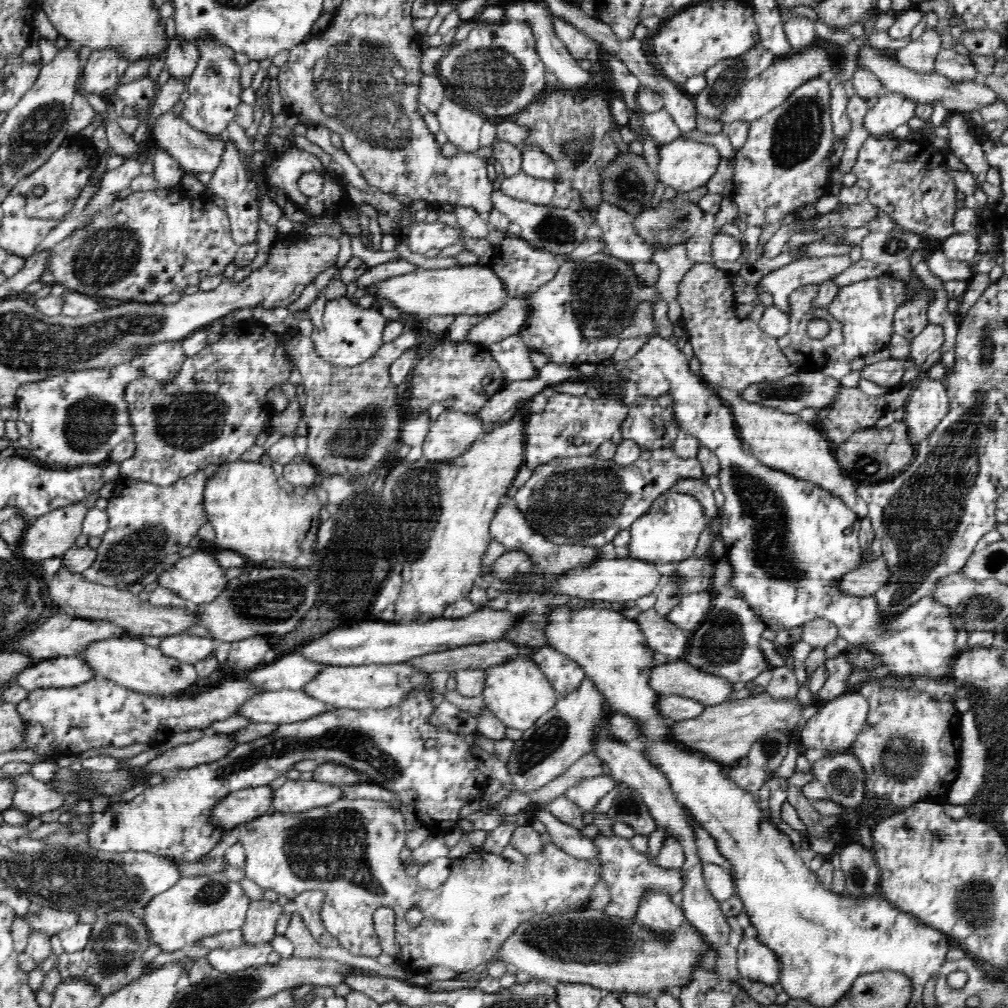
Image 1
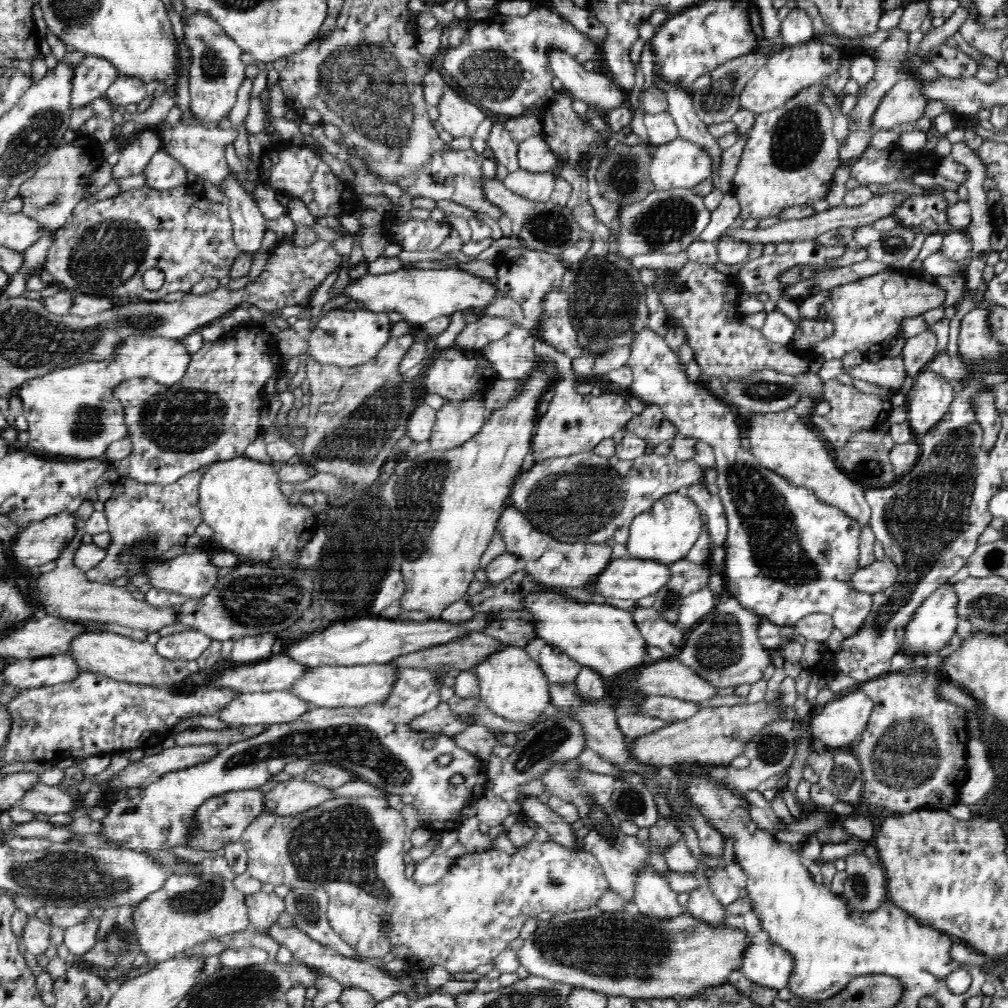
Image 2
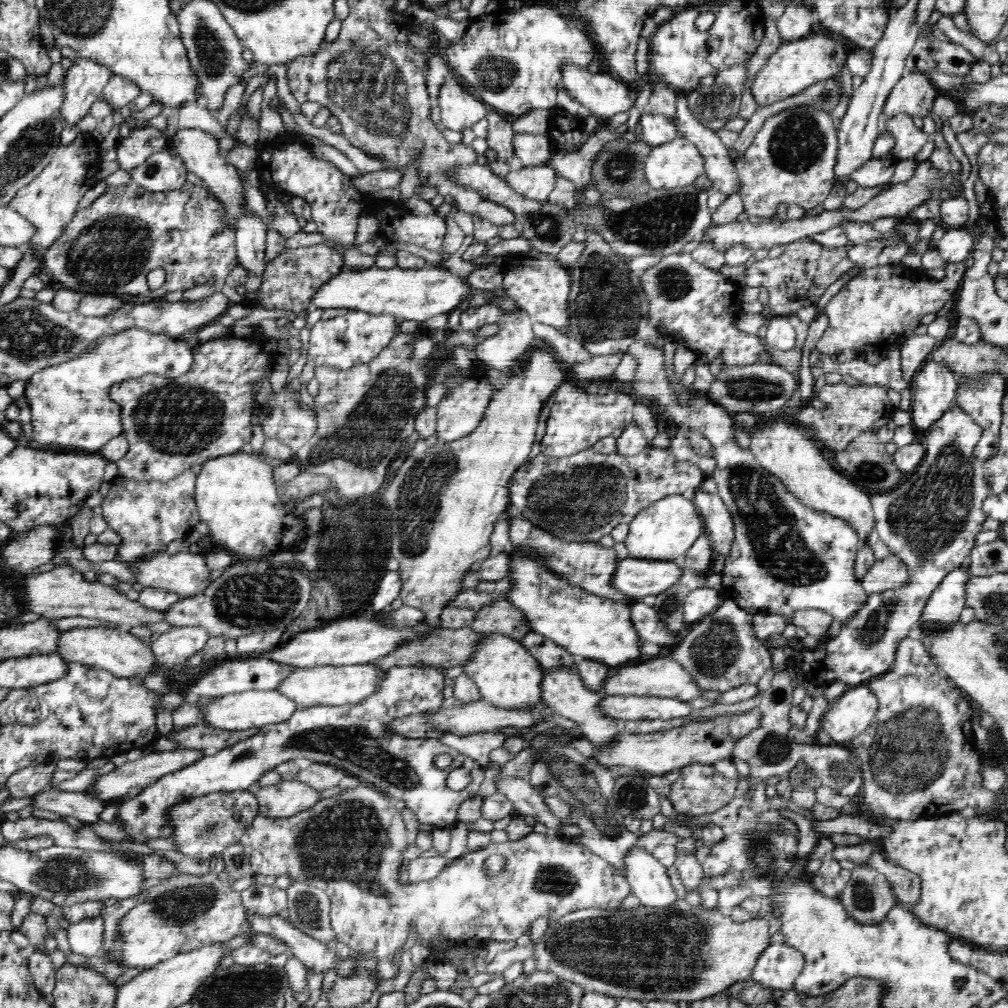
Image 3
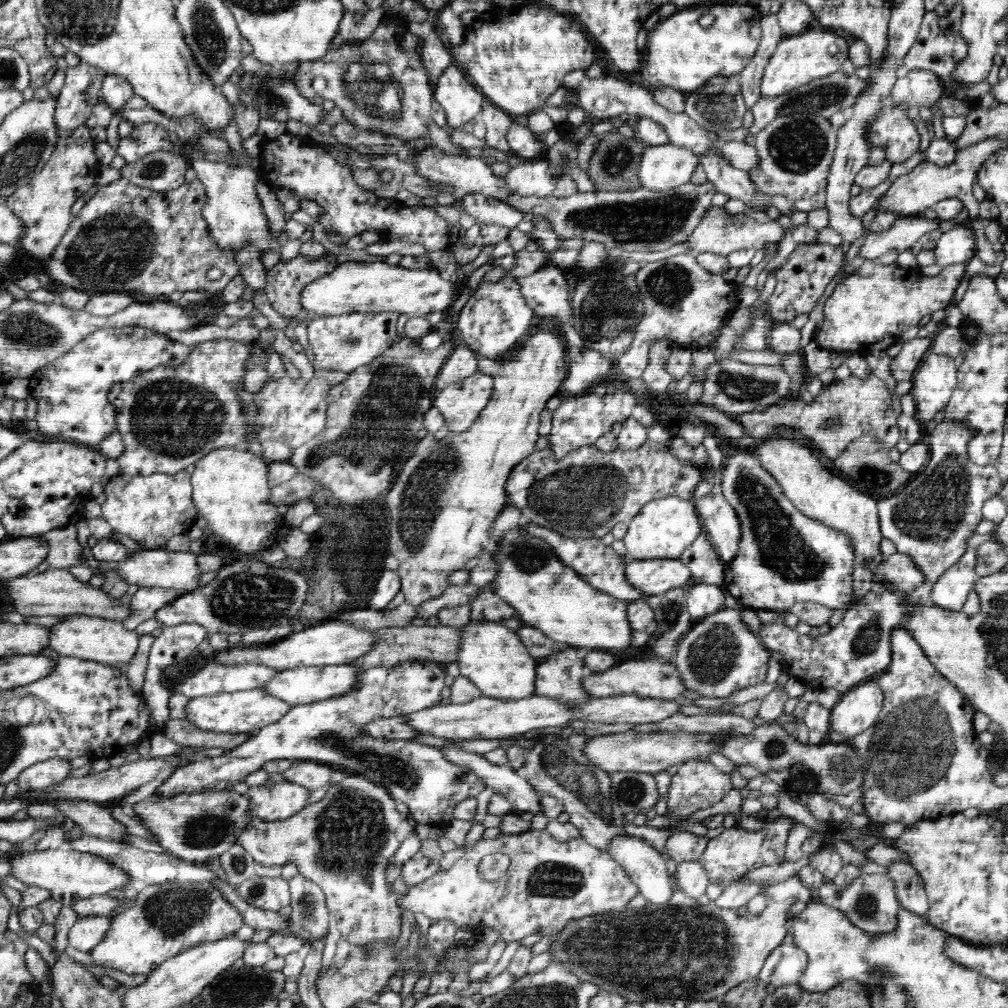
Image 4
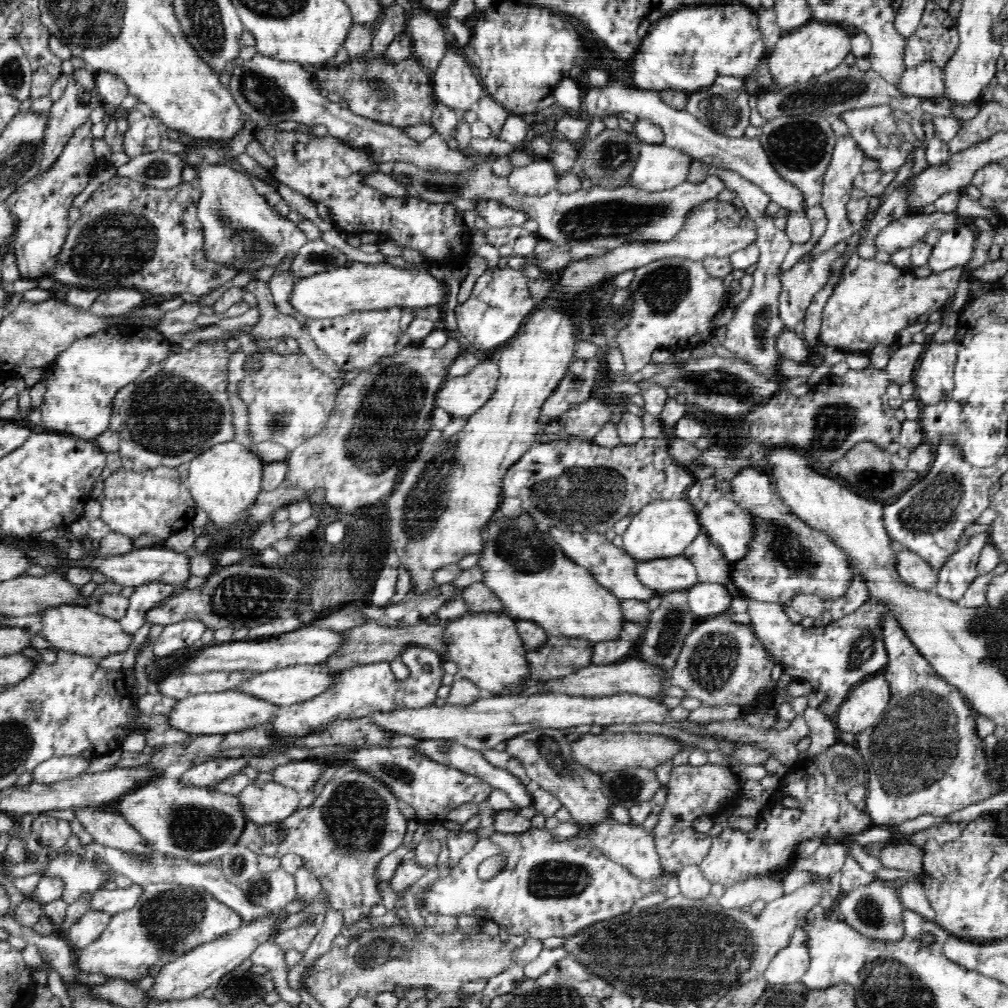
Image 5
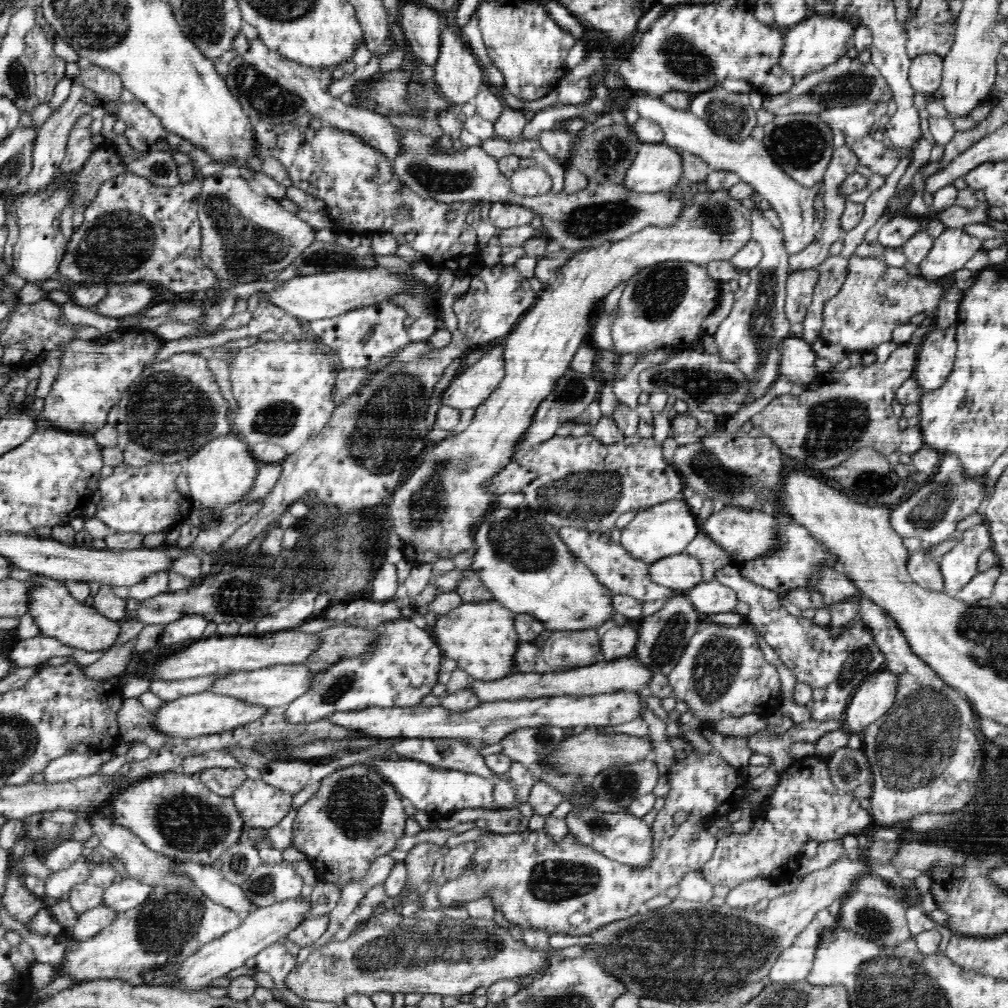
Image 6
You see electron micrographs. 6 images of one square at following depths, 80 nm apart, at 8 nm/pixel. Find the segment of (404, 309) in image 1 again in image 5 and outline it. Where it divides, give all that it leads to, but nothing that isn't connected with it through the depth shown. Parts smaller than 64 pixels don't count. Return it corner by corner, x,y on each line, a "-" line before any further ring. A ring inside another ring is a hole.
350,262
331,272
320,272
296,281
290,303
295,316
300,319
336,318
343,314
366,310
386,310
386,308
428,308
442,307
447,300
448,284
436,280
427,272
402,270
392,264
361,264

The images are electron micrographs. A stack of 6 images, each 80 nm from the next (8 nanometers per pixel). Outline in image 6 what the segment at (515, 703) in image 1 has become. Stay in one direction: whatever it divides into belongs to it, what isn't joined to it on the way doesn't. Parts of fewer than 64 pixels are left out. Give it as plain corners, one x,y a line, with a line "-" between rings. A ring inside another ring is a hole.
496,600
482,603
464,603
449,614
437,616
434,636
445,657
456,660
458,668
470,676
470,681
495,682
515,673
515,655
520,641
515,630
514,615

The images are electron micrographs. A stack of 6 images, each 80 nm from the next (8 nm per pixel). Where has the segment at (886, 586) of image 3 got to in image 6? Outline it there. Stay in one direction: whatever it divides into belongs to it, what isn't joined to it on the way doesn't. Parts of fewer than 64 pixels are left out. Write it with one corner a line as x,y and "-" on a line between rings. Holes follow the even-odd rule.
910,551
907,558
907,573
922,588
942,591
944,581
939,560
921,551

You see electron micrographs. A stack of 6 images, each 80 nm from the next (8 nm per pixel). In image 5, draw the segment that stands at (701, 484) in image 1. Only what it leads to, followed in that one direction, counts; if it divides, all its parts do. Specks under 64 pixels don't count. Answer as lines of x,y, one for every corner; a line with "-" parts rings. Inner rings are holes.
718,493
704,503
701,510
697,510
697,515
702,532
721,550
726,560
734,562
744,558
753,537
752,515
745,508
735,504
730,493

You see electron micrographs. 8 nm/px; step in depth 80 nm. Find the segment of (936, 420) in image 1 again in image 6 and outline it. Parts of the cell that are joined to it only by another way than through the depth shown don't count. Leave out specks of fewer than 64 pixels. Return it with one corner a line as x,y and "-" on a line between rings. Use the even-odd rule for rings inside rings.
933,326
919,345
918,358
914,369
914,379
923,392
942,388
952,372
957,353
955,326
938,330

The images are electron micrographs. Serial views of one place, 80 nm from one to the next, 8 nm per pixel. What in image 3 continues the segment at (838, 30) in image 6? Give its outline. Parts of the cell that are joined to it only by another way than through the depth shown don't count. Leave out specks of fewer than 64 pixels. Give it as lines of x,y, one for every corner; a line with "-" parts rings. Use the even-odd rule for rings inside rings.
810,35
806,38
783,42
766,64
756,73
750,90
757,106
770,106
784,98
794,96
802,90
839,75
847,64
848,49
842,41
828,35

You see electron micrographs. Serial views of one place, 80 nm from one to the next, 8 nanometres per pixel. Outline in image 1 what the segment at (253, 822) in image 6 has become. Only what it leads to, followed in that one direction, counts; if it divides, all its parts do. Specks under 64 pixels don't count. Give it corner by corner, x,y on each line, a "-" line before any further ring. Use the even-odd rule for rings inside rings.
296,779
287,780
274,790
271,811
282,813
300,813
318,807
328,806
345,797
340,785

